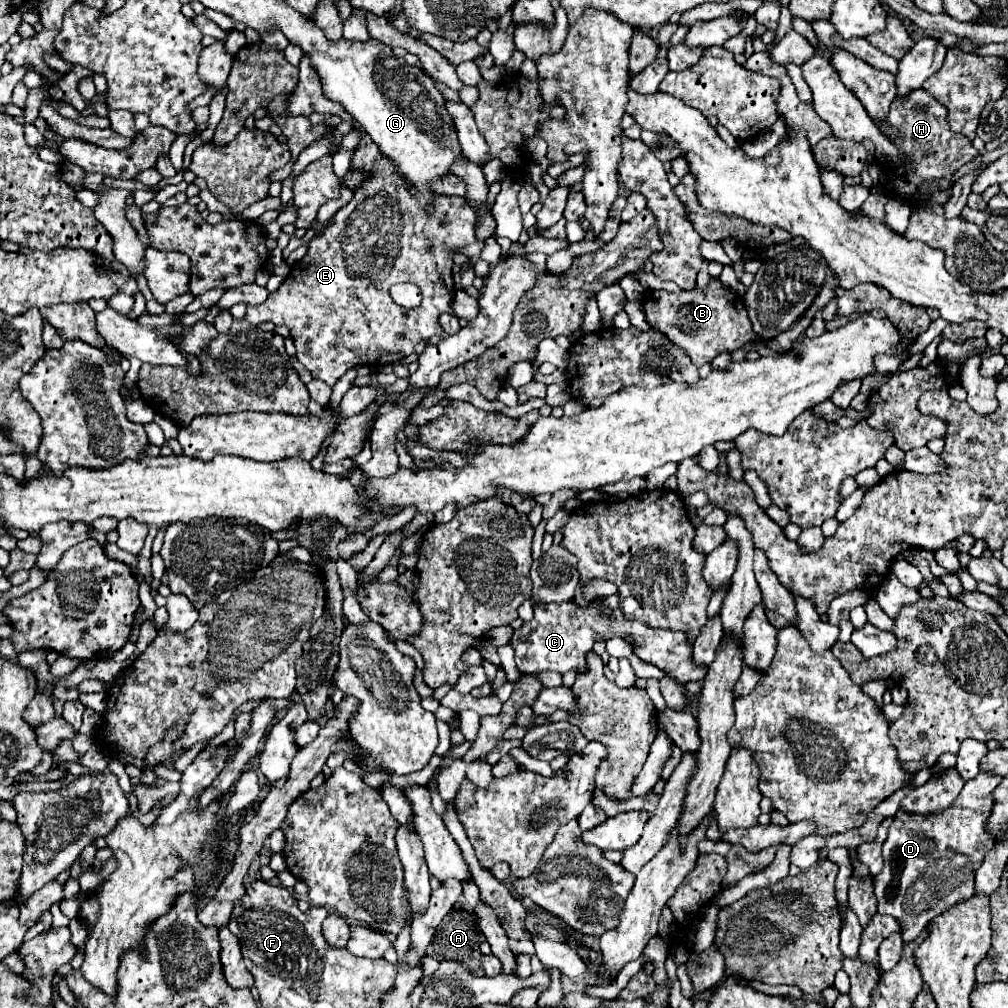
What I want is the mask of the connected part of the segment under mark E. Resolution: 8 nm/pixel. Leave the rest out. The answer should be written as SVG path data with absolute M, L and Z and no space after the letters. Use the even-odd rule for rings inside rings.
M369 135L359 141L359 149L353 155L353 163L367 169L371 177L365 179L365 183L355 191L353 199L335 213L333 223L325 225L323 235L309 241L305 257L297 263L297 269L291 269L283 285L271 293L265 303L255 307L249 305L245 315L251 325L271 321L275 325L289 327L299 363L303 363L315 379L321 379L327 385L335 385L347 369L357 365L395 365L413 355L415 345L421 339L441 335L443 329L439 325L439 315L455 315L451 309L455 293L451 275L453 255L459 247L477 241L475 213L461 197L439 195L439 199L435 199L435 211L423 211L423 207L419 207L419 199L411 195L411 183L407 183L395 171L395 163L391 163L391 159L387 159L379 147L375 147ZM401 281L415 283L421 289L423 301L419 307L405 309L391 299L391 285Z

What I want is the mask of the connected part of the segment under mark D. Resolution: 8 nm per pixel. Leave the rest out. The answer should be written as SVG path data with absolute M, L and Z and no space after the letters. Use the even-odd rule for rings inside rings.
M979 773L975 779L965 781L963 791L955 803L929 817L909 815L899 811L889 827L887 841L883 843L883 871L873 879L877 913L891 915L905 925L903 941L909 943L927 927L927 923L943 913L947 907L975 893L975 871L981 867L983 857L995 843L983 831L987 815L993 807L993 789L1003 777Z

